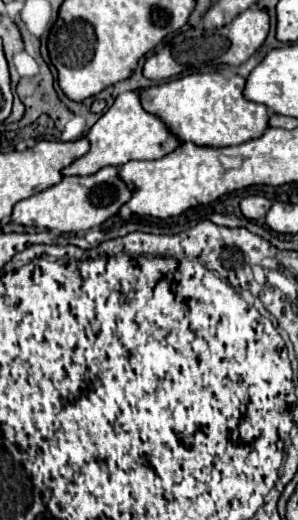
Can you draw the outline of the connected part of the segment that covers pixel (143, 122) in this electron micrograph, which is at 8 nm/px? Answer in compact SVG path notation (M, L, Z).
M136 92L118 94L114 104L100 116L100 120L88 130L86 138L90 140L90 152L82 158L74 160L70 166L62 170L64 176L90 176L104 166L122 166L130 160L156 160L166 156L168 152L180 146L178 138L168 132L162 120L148 114L140 106L140 98Z

